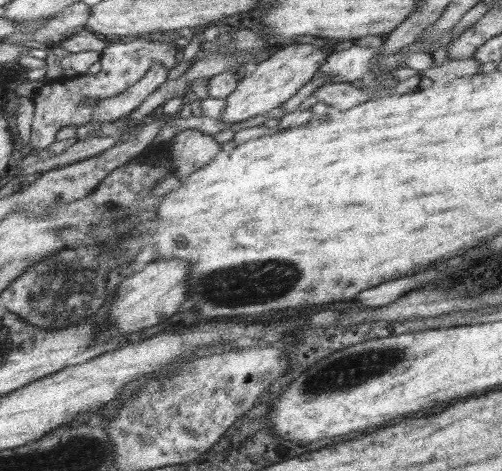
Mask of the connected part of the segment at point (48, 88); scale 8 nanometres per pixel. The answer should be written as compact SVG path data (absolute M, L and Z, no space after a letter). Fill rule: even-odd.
M140 38L131 42L114 42L108 44L105 51L102 51L101 69L96 74L87 73L47 81L31 98L35 105L31 135L33 149L44 150L51 143L55 143L57 131L61 131L61 127L81 126L93 122L101 100L127 92L129 88L143 80L157 62L163 62L169 69L175 67L177 61L174 57L175 48L165 42L146 41ZM89 99L95 99L96 104L87 105Z

